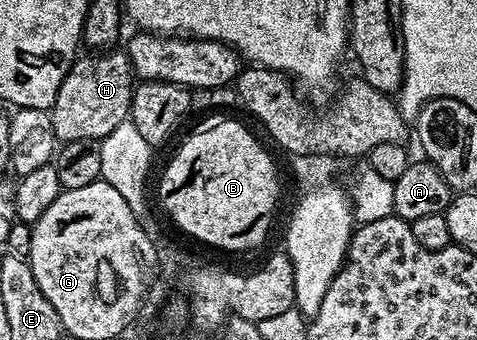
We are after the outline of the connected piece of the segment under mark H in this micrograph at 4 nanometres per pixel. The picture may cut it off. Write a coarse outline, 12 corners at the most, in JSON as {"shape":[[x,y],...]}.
{"shape":[[126,50],[71,64],[49,108],[60,144],[102,141],[131,113]]}

